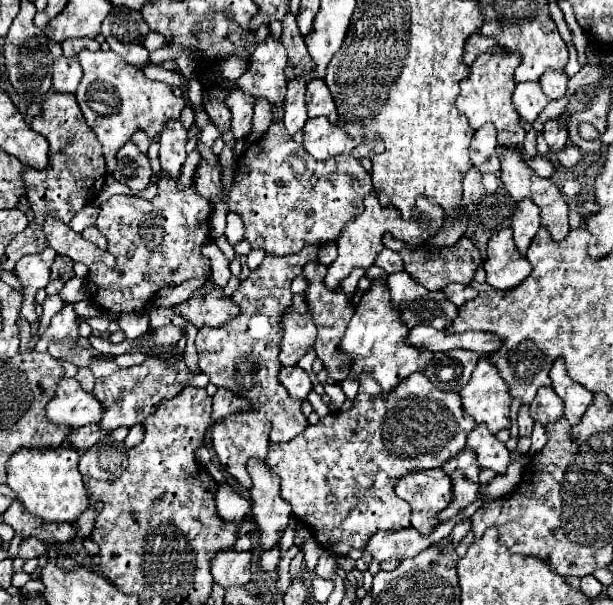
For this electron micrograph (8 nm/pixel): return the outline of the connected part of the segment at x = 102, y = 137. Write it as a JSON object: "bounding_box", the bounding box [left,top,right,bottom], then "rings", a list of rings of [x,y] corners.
{"bounding_box":[76,50,184,172],"rings":[[[80,50],[78,60],[84,70],[84,76],[76,90],[76,98],[86,118],[86,124],[92,128],[92,132],[102,144],[108,172],[114,170],[114,156],[120,144],[126,144],[134,134],[134,130],[142,128],[152,140],[156,134],[160,134],[164,120],[180,118],[180,112],[184,108],[184,98],[174,96],[168,84],[148,80],[140,68],[120,60],[116,52]]]}

